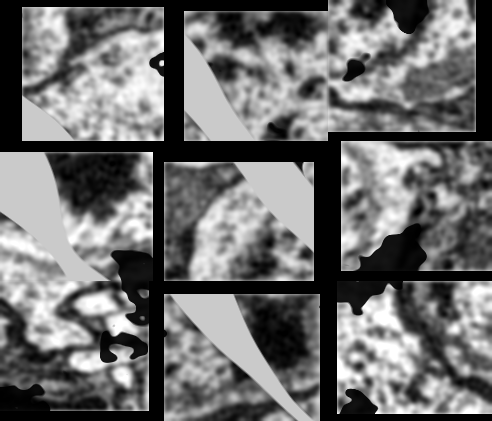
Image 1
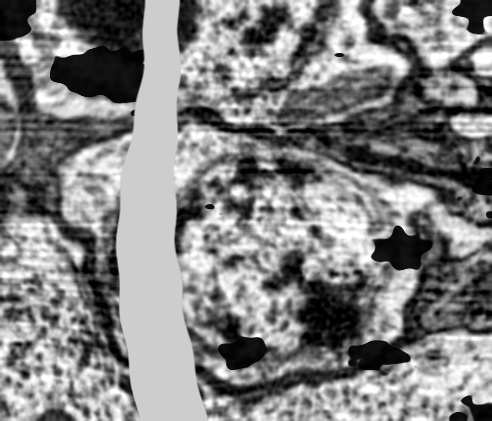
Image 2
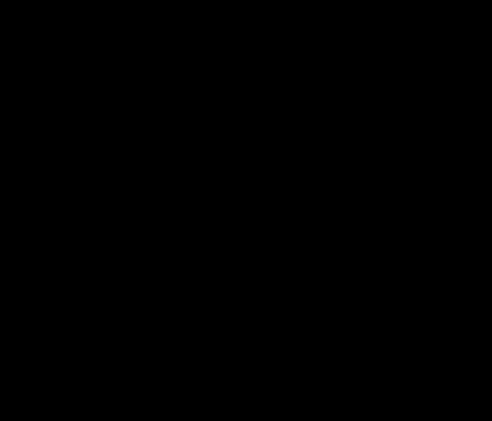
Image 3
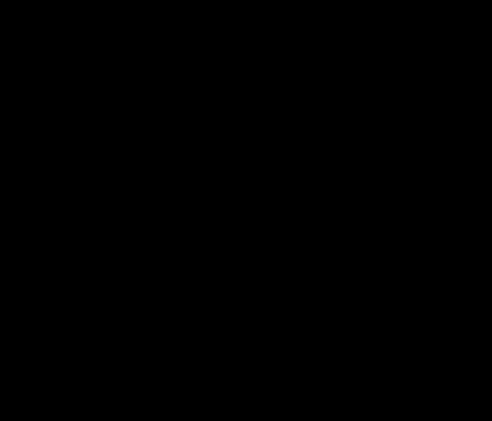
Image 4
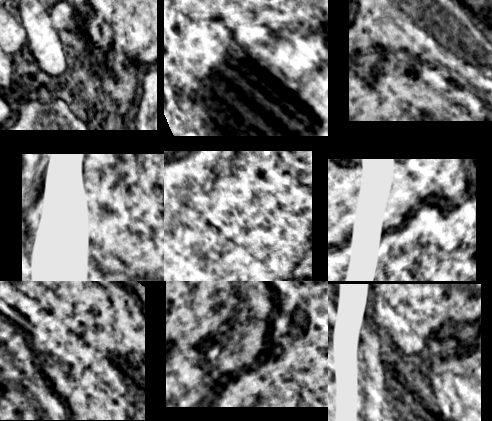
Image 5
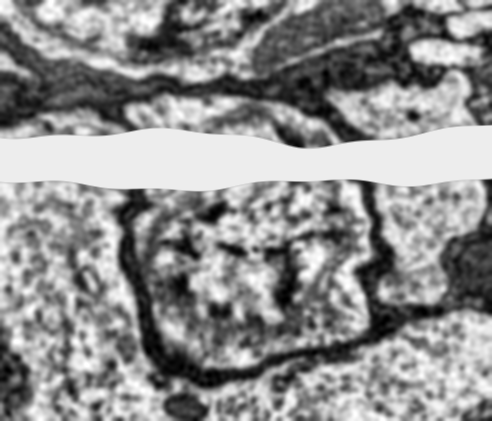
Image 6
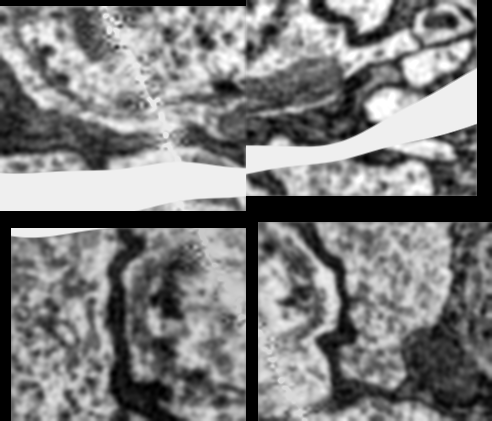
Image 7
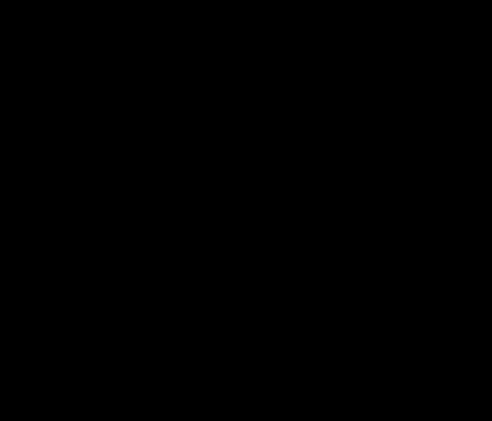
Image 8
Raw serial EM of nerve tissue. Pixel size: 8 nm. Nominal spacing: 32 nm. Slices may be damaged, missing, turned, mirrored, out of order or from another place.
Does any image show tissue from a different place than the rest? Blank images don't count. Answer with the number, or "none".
none

